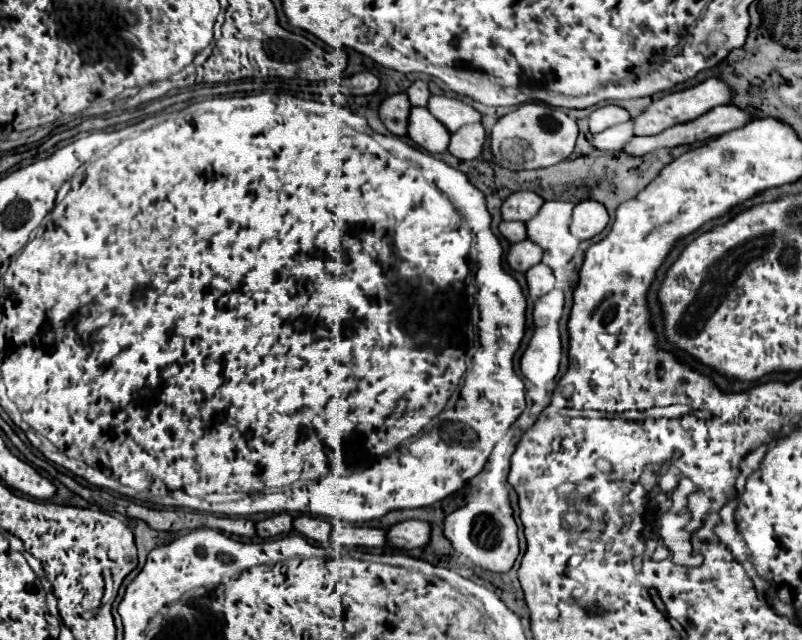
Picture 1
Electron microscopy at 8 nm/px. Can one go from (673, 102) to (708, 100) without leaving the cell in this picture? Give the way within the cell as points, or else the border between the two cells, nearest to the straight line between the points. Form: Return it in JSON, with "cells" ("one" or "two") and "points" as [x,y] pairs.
{"cells":"one","points":[[691,104]]}

